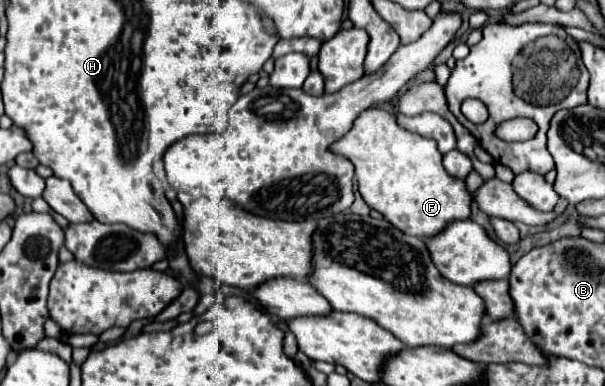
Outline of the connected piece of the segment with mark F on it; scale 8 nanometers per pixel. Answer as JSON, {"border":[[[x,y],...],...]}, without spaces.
{"border":[[[364,110],[354,122],[354,128],[332,144],[332,150],[346,156],[356,166],[358,190],[364,202],[404,234],[432,238],[450,222],[470,218],[472,194],[464,180],[446,172],[436,142],[402,130],[396,118],[386,110]]]}

